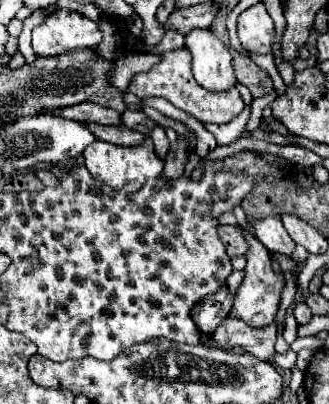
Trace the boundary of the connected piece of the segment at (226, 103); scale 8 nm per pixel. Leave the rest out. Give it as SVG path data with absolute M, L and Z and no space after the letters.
M179 48L173 52L165 52L161 54L161 62L157 64L157 68L151 68L145 74L139 74L133 78L129 92L133 92L139 98L147 98L147 96L163 96L167 98L173 106L189 112L191 116L195 116L201 122L209 122L209 124L227 124L231 122L241 110L243 110L243 100L237 88L231 88L227 92L209 92L205 88L201 88L191 74L191 56L187 48Z

